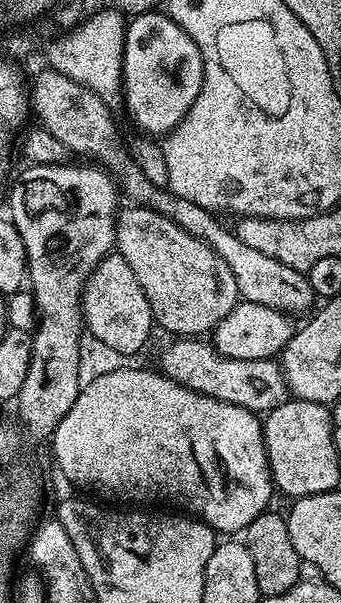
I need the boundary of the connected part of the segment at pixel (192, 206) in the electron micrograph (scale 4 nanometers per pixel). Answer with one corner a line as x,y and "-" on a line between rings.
43,68
34,78
34,87
29,87
28,97
33,117
42,121
39,122
41,129
52,132
52,136
56,136
56,140
60,140
60,144
64,144
71,155
87,154
90,157
87,159
99,160
116,179
121,193
130,197
131,203
167,214
173,222
180,224
180,228
209,244
219,258
225,260
228,268
232,268
241,301
264,304
266,308
276,308
291,316
305,315
315,305
316,295
306,274
296,272
296,268
288,268
288,264
280,264
280,260
272,256
264,256
264,252
256,252
256,248
248,248
248,244
241,242
231,227
229,230
214,219
217,218
215,211
200,208
200,204
187,198
178,198
169,189
152,184
152,180
140,172
127,147
118,146
118,130
110,115
113,114
111,107
106,106
104,100
92,92
92,88
84,88
84,84
76,84
76,80
60,72

